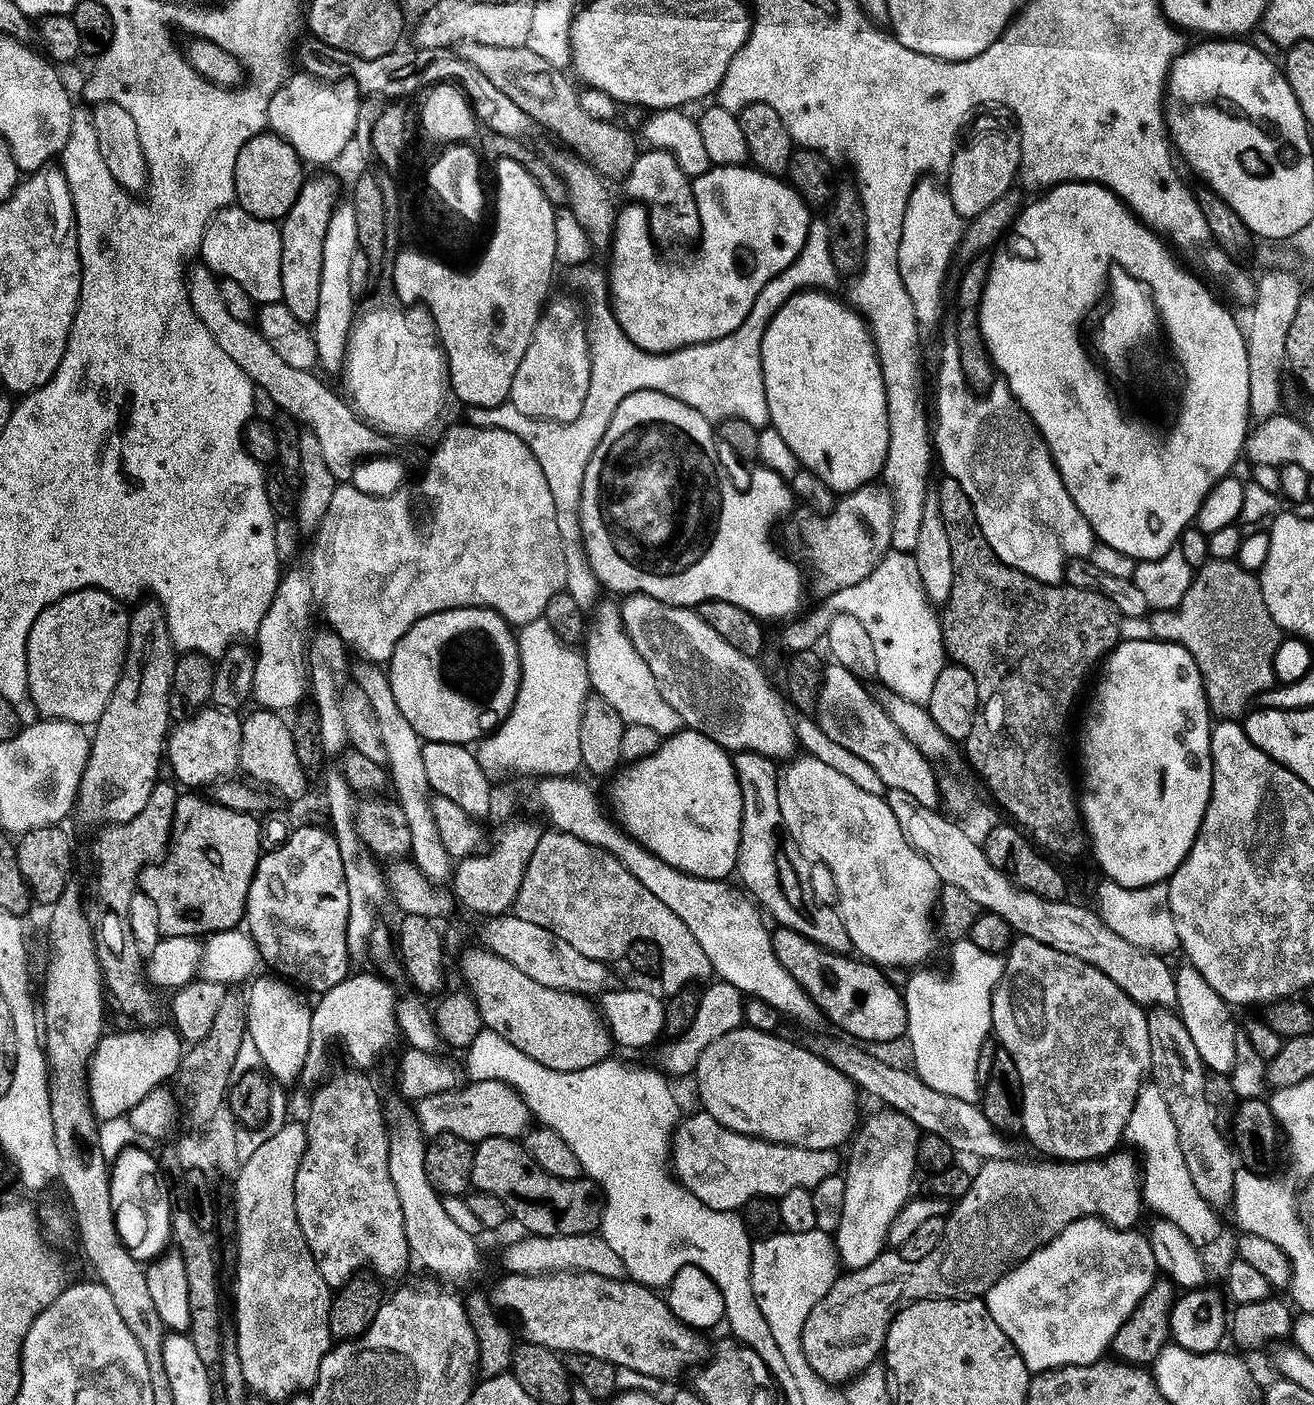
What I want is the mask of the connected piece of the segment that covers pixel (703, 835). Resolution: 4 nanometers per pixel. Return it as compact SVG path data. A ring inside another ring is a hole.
M681 730L661 739L656 752L621 767L611 777L611 815L617 824L633 836L650 855L682 870L688 876L722 880L736 872L740 849L740 823L744 807L732 756L703 732Z

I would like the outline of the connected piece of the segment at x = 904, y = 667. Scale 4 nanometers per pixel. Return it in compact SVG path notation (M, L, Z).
M889 551L871 574L850 590L850 594L866 600L857 606L855 614L874 645L877 679L887 691L927 706L934 682L938 682L938 674L946 667L946 653L944 636L940 633L940 616L924 593L915 555Z

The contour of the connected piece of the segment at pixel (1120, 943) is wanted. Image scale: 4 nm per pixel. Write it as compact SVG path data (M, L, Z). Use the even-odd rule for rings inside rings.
M888 788L886 799L890 810L894 810L894 818L898 818L898 826L902 826L902 834L910 846L923 854L930 866L934 866L934 874L938 874L941 885L958 886L958 890L974 898L977 908L998 914L998 918L1005 920L1013 933L1038 938L1038 942L1046 942L1046 946L1054 946L1054 950L1062 950L1062 954L1070 954L1094 966L1137 1004L1163 1008L1175 1005L1176 973L1173 965L1164 961L1163 955L1126 942L1126 938L1107 928L1091 907L1088 909L1080 904L1068 904L1067 899L1047 900L1027 892L1025 888L1017 888L1003 872L990 866L977 837L975 840L966 829L947 820L952 818L943 811L922 806L922 802L906 794L906 790Z

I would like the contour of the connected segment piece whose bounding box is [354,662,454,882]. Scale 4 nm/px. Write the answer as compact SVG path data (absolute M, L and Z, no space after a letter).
M360 662L356 668L354 682L362 690L362 694L370 698L370 710L374 710L378 734L382 734L382 746L386 746L386 764L387 767L392 767L392 780L396 783L394 800L400 804L410 826L410 859L420 868L428 881L440 882L438 880L444 880L447 876L449 879L454 872L454 860L448 855L442 844L441 835L438 834L434 800L428 793L426 766L422 766L424 744L414 726L410 726L406 718L402 718L402 710L398 710L398 702L394 702L394 690L390 690L390 682L383 667L371 662Z

